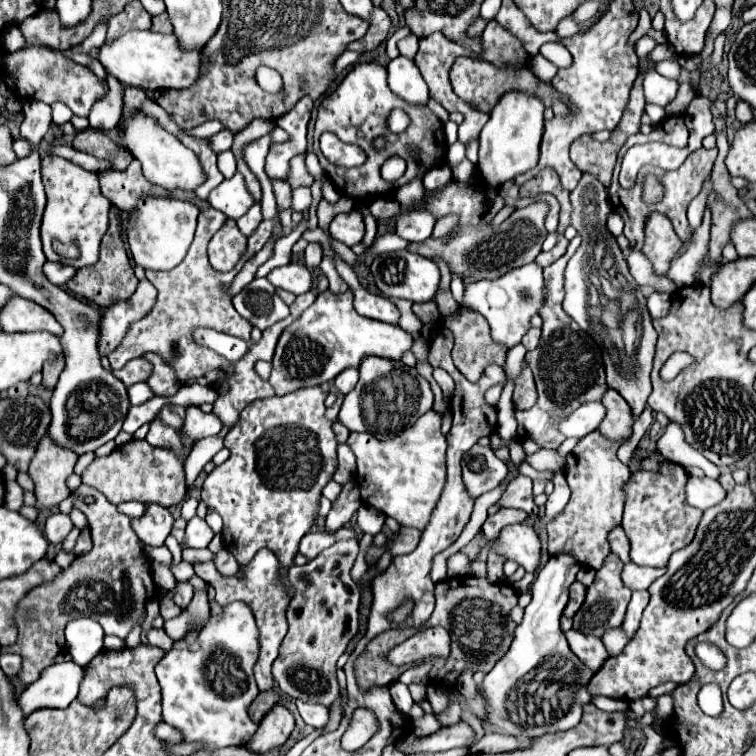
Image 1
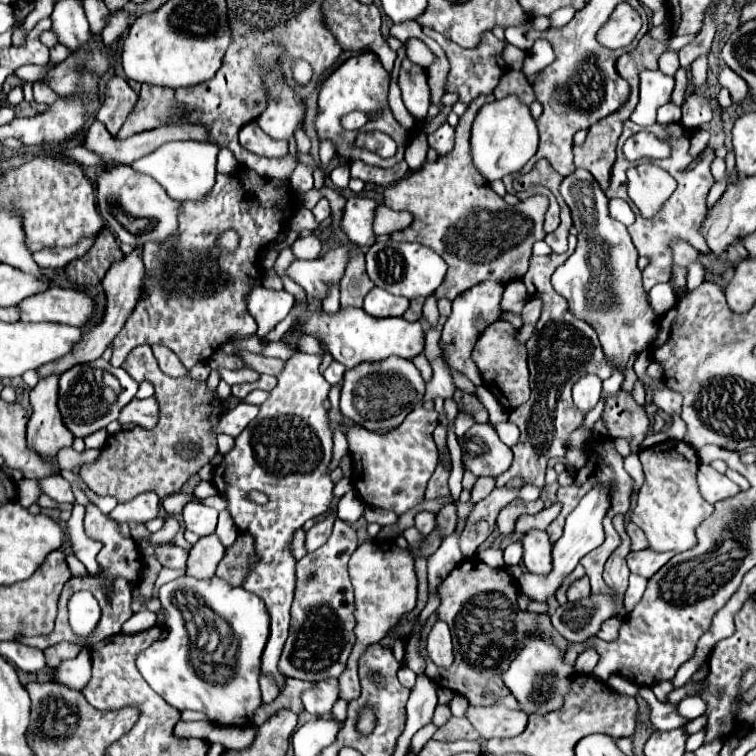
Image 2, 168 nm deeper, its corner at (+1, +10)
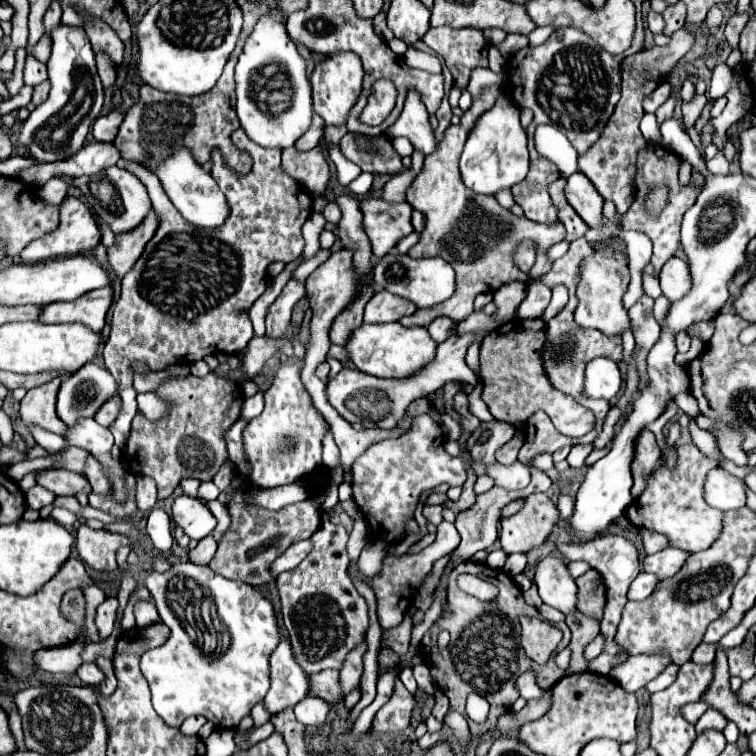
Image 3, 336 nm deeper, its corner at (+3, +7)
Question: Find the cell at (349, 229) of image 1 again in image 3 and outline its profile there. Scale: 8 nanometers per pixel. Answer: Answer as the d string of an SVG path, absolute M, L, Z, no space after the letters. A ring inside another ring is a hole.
M364 199L360 201L362 225L370 239L372 253L384 257L384 253L394 251L398 239L412 233L408 203L388 203L384 199Z

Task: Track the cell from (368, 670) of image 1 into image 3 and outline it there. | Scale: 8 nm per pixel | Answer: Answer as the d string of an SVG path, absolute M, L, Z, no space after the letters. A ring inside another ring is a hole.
M466 561L466 563L458 565L450 575L448 611L450 611L450 615L440 615L440 619L428 631L428 633L438 633L440 629L448 629L450 631L448 649L444 653L440 653L438 649L430 649L429 651L429 647L424 647L424 651L432 657L430 673L436 681L436 685L448 695L452 709L466 713L466 697L474 691L482 693L490 701L488 723L470 725L472 733L480 735L486 731L494 731L496 717L504 711L510 711L512 703L518 699L518 693L514 689L514 681L520 673L524 673L524 669L536 669L538 681L542 683L544 689L552 687L556 681L562 679L564 671L558 665L556 665L556 669L548 669L548 665L538 665L522 649L522 645L520 645L522 627L520 627L518 617L538 615L538 611L524 603L520 589L516 589L516 583L504 571L490 569L490 567L486 569L484 563L476 563L476 561L474 563ZM460 573L474 573L476 577L492 579L492 583L500 589L498 597L490 603L480 601L476 597L470 597L456 583L456 577Z

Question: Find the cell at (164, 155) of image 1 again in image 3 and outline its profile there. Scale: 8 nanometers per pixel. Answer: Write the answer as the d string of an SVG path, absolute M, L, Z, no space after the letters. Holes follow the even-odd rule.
M180 147L172 155L168 155L166 159L162 159L156 165L154 175L160 179L164 191L170 197L170 201L174 203L174 207L192 225L196 225L196 227L218 227L228 217L228 205L226 205L224 193L218 189L218 185L212 179L212 175L206 173L202 169L202 165L194 159L194 155L192 155L190 149L186 149L186 147L182 149Z

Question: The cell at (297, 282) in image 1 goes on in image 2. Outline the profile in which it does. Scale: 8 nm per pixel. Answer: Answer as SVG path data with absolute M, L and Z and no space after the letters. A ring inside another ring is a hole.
M340 246L328 250L322 258L316 260L296 260L286 270L286 274L296 284L300 284L310 298L322 302L322 298L326 298L326 290L334 282L340 282L348 258L350 258L350 250L346 246Z

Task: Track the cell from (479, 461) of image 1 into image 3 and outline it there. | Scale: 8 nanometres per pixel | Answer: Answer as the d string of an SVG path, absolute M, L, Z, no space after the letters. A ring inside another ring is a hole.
M492 421L492 423L480 423L480 427L470 435L466 441L468 453L474 459L474 471L476 473L486 473L490 465L496 463L494 453L510 441L514 435L512 425L504 421Z

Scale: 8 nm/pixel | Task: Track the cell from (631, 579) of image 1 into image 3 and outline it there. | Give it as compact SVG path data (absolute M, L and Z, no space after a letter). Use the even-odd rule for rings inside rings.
M662 549L654 555L646 555L642 561L642 569L648 573L654 573L660 581L666 577L672 577L674 573L680 571L680 565L684 565L684 561L688 559L688 553L682 549Z

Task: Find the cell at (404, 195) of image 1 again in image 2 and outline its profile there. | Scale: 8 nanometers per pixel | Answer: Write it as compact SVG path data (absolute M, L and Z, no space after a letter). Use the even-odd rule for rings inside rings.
M424 132L414 134L414 138L410 140L410 144L404 152L404 160L408 162L410 170L418 170L422 166L422 162L426 162L426 150L428 150L426 134Z

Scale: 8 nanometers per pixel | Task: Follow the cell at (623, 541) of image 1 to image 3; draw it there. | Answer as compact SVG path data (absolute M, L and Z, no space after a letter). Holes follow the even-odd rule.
M640 529L640 535L642 535L642 543L644 543L644 551L646 553L656 553L656 551L668 547L668 543L664 541L664 535L660 535L656 531Z

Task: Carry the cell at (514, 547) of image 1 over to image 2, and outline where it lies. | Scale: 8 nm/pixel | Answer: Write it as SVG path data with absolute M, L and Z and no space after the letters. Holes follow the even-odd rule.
M530 530L524 538L524 566L528 566L528 572L534 574L548 574L552 570L552 542L546 532L542 530Z

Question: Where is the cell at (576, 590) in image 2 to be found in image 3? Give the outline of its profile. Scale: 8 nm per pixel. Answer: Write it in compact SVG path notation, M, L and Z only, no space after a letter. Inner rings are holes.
M588 571L576 579L576 585L578 585L578 611L600 619L604 607L604 585L600 585L600 577Z

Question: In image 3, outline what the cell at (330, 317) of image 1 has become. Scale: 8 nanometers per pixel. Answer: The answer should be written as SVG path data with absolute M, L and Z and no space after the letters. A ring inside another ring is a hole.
M362 323L352 331L344 345L348 353L348 361L370 375L376 377L408 377L422 369L436 351L436 341L428 335L426 327L402 327L400 323L382 323L382 325L368 325Z

